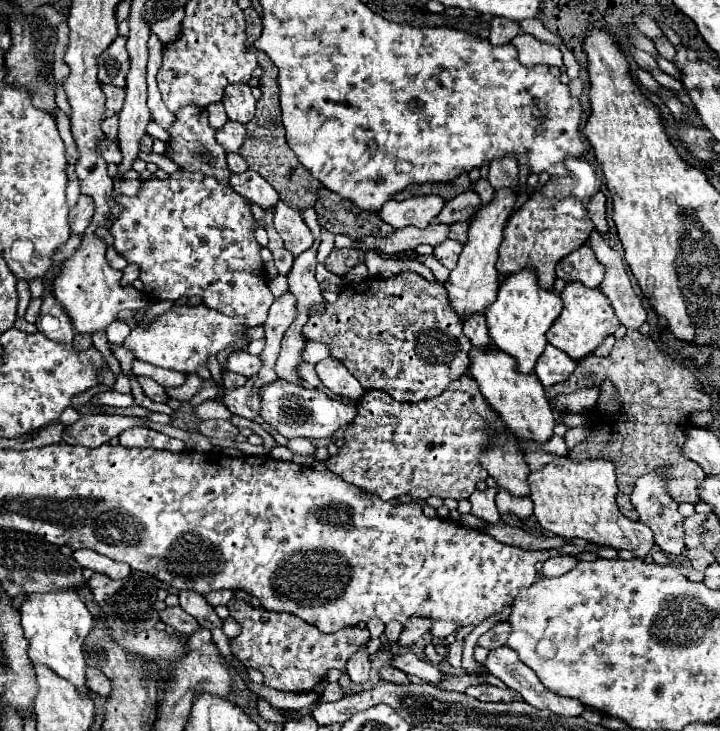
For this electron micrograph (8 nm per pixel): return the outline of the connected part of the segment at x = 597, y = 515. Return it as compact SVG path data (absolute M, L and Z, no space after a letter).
M570 455L558 457L538 471L528 475L530 499L534 501L534 517L540 527L564 537L584 537L614 549L628 549L636 557L646 557L654 547L650 527L624 517L616 505L616 475L614 463L608 459L574 461Z

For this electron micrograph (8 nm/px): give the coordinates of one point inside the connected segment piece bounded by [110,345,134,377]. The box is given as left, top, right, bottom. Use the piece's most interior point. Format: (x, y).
(122, 355)

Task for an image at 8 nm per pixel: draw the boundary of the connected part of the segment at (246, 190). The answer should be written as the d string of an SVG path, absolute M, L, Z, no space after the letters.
M246 169L244 173L234 173L230 179L230 187L236 193L240 193L244 199L260 205L262 209L274 207L276 201L280 199L278 193L274 191L274 187L270 187L270 183L252 169Z

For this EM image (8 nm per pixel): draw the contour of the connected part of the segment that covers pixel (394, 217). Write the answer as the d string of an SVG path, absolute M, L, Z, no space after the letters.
M440 195L428 197L410 197L406 201L390 201L378 213L386 223L400 229L406 225L426 227L446 205L446 199Z

